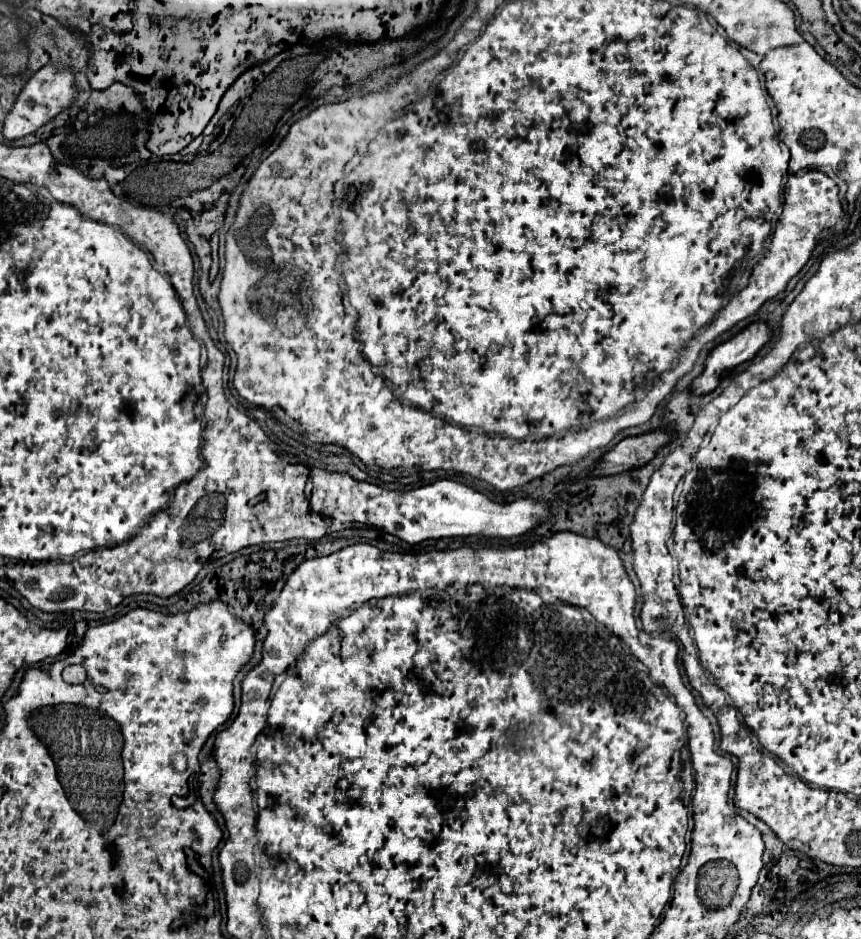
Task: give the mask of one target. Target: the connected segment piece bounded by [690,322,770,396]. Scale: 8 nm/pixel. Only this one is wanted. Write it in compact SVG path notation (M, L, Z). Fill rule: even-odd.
M762 322L758 324L750 324L748 328L744 328L740 334L736 334L734 338L730 338L728 342L718 344L706 358L704 362L704 372L692 380L692 394L700 396L700 394L710 394L720 378L724 378L732 368L736 368L738 364L752 360L756 356L756 352L770 340L770 328Z

